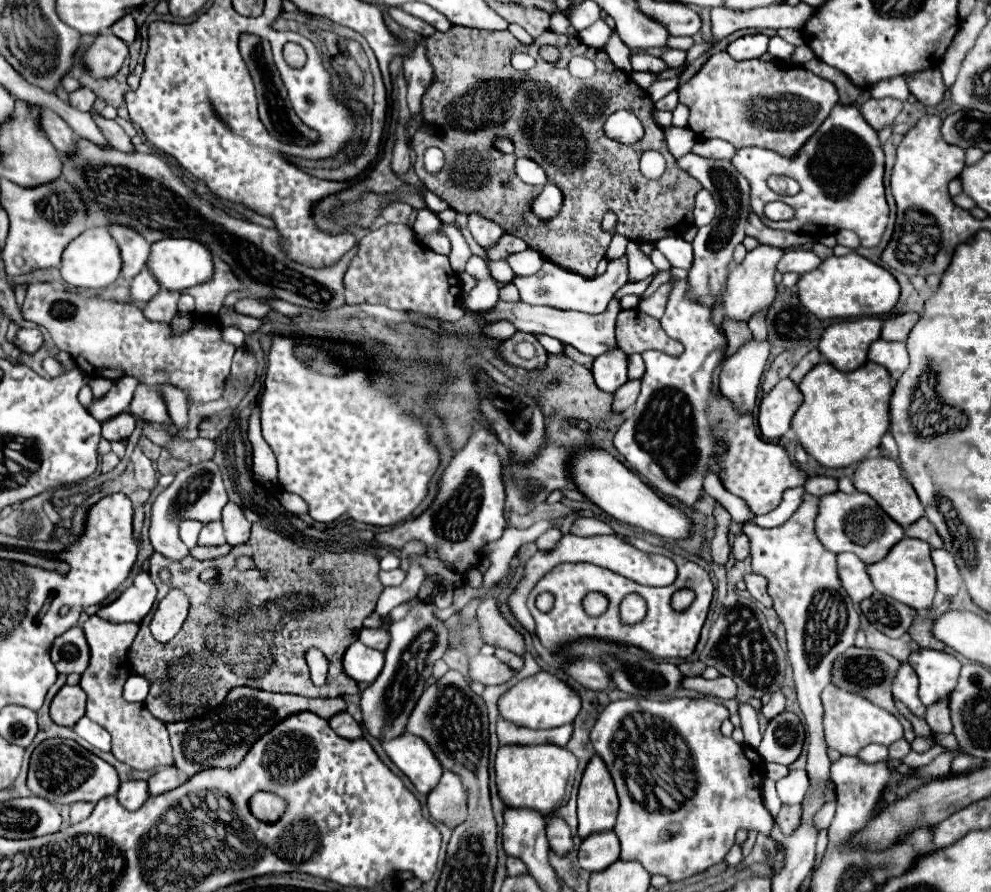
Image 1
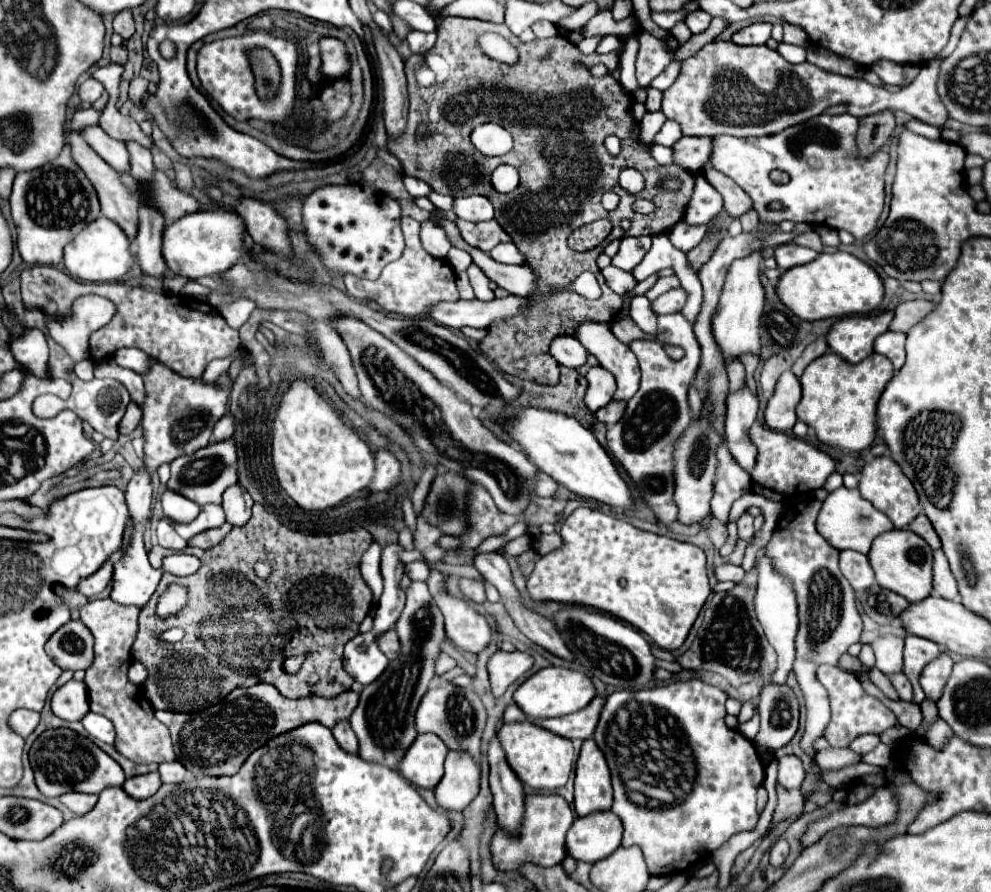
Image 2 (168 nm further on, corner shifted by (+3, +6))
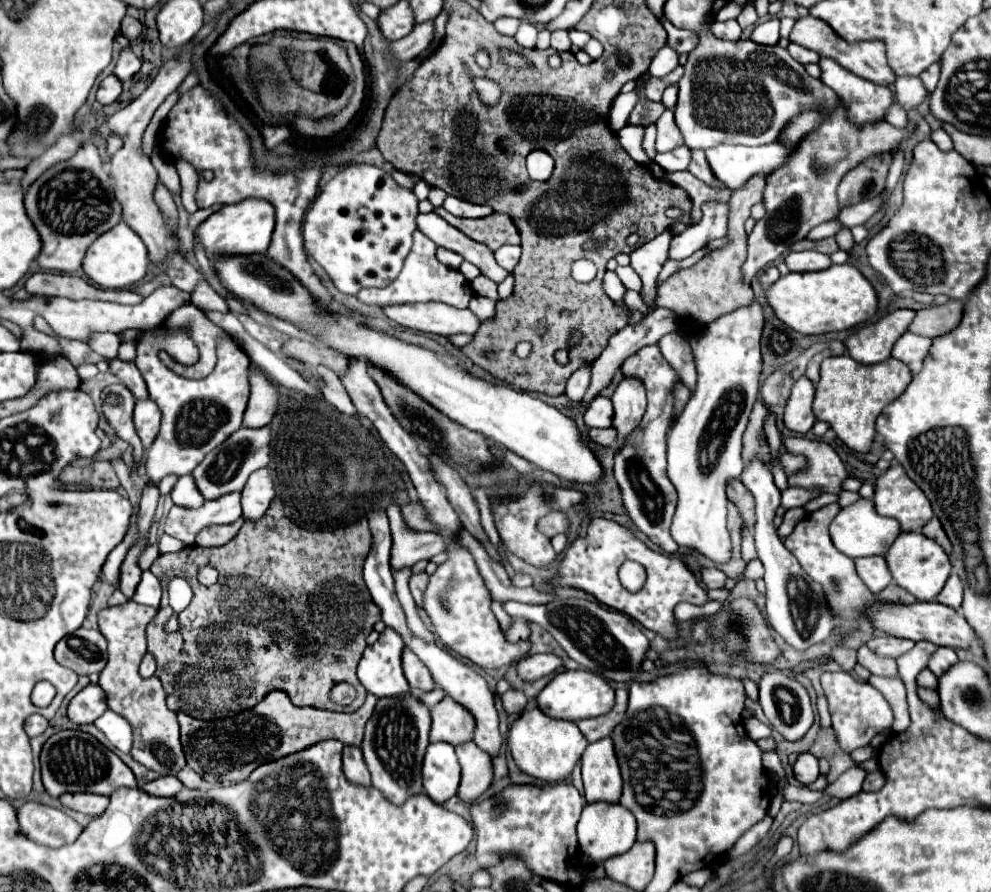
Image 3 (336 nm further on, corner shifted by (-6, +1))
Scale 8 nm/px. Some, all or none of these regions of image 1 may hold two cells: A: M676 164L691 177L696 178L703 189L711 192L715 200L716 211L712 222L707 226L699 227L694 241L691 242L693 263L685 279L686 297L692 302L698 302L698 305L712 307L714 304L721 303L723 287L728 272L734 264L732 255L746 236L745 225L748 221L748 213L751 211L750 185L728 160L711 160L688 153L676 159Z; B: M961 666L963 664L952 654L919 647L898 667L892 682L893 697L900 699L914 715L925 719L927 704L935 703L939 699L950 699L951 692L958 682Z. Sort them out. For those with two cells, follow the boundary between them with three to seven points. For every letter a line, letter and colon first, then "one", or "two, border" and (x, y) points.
A: one
B: two, border (907, 661), (918, 679), (917, 695), (926, 704)

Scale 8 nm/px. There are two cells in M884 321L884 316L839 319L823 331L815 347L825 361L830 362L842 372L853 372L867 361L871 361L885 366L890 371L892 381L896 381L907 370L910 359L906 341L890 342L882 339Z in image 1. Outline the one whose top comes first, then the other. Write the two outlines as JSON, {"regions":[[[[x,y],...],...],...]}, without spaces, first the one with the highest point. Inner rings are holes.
{"regions":[[[[884,316],[839,319],[823,331],[815,347],[838,370],[853,372],[866,364],[870,345],[881,337],[884,321]]],[[[880,337],[870,345],[867,361],[885,366],[890,371],[892,381],[896,381],[910,364],[906,341],[890,342]]]]}

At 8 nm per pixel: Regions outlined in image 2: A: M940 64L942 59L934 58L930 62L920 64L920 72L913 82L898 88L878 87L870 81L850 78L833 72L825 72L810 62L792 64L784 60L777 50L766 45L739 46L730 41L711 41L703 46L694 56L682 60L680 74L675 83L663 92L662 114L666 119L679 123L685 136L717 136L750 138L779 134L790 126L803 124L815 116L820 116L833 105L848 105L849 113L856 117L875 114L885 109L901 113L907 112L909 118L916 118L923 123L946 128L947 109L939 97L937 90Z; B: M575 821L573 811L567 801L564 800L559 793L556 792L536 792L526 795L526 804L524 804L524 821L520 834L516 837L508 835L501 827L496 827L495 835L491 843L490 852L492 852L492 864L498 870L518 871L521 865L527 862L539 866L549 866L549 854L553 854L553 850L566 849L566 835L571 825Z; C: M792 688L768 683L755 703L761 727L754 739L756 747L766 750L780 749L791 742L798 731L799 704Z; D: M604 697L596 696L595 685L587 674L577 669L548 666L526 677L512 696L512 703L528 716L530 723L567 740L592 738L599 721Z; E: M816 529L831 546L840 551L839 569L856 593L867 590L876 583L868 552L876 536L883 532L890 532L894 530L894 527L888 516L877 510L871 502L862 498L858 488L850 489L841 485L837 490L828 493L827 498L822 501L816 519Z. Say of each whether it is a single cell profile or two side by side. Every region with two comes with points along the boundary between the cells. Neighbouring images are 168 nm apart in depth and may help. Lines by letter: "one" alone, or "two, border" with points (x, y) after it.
A: one
B: one
C: one
D: two, border (595, 694), (585, 705), (570, 713), (557, 717), (531, 718), (529, 720)
E: two, border (840, 551), (847, 548), (855, 549), (867, 555)

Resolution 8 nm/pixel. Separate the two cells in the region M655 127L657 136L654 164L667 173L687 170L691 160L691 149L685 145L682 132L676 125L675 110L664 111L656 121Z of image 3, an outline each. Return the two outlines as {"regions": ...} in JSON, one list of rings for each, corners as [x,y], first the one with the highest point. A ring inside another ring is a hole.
{"regions":[[[[667,110],[662,113],[655,123],[657,136],[655,139],[655,149],[657,153],[667,153],[672,149],[677,149],[685,145],[682,132],[675,121],[675,110]]],[[[686,145],[667,151],[657,153],[653,158],[654,164],[660,166],[664,172],[674,173],[675,171],[687,170],[691,160],[691,149]]]]}

